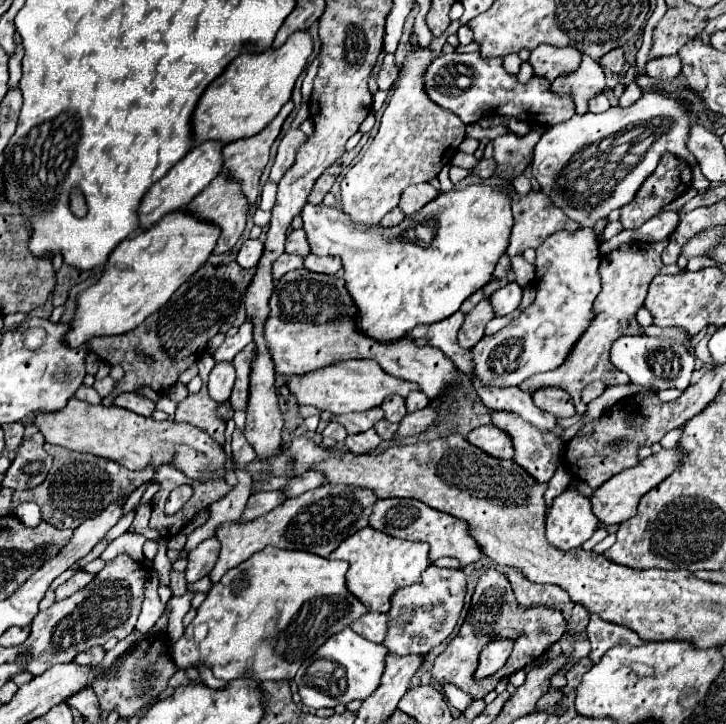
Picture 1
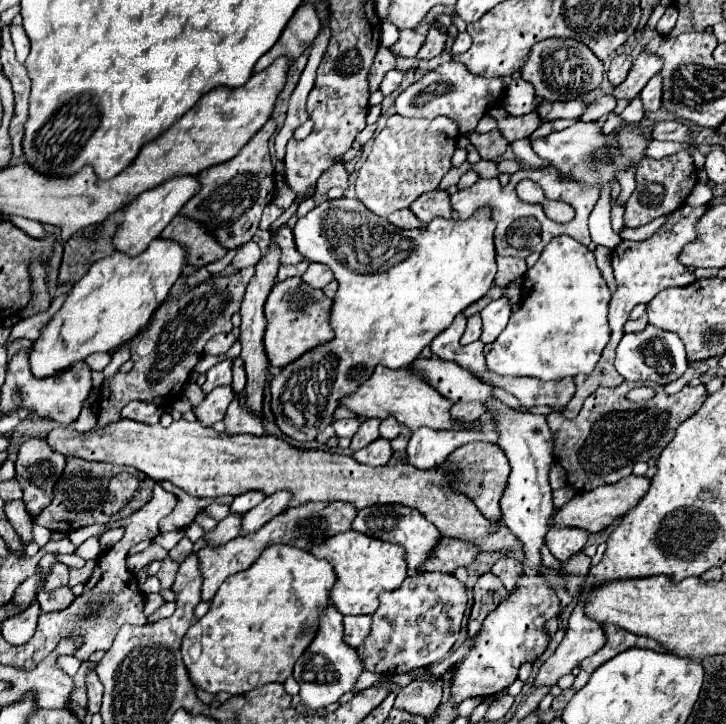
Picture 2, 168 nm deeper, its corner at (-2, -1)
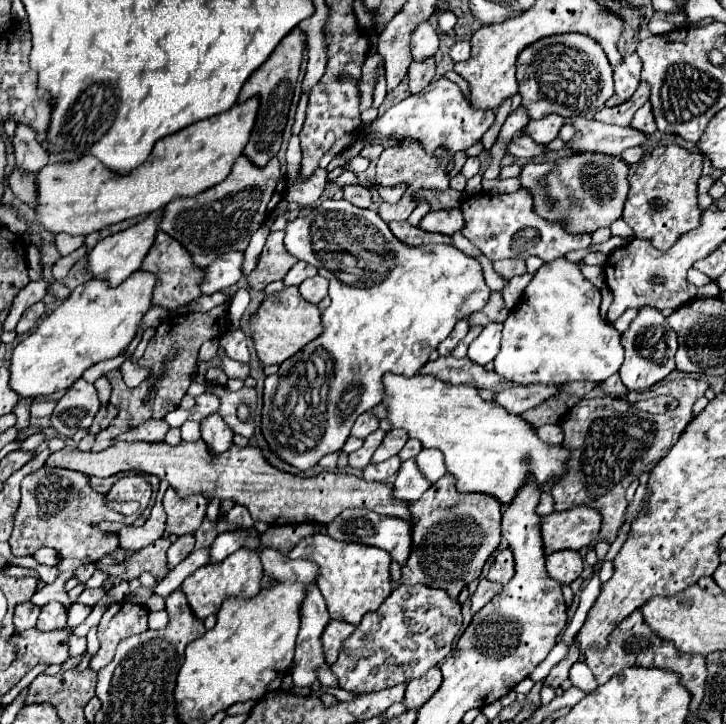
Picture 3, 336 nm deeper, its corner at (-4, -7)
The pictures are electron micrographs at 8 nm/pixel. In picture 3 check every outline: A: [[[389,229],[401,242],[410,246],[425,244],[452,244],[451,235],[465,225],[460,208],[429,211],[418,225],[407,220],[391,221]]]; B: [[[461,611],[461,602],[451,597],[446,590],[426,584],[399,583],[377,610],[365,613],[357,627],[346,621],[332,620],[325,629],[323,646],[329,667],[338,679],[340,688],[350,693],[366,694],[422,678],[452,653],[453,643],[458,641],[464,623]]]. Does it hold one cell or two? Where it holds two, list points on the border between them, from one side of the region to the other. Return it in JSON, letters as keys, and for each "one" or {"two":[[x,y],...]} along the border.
{"A":{"two":[[418,224],[426,231],[445,233],[450,236]]},"B":{"two":[[356,627],[342,644],[337,658],[329,665]]}}

